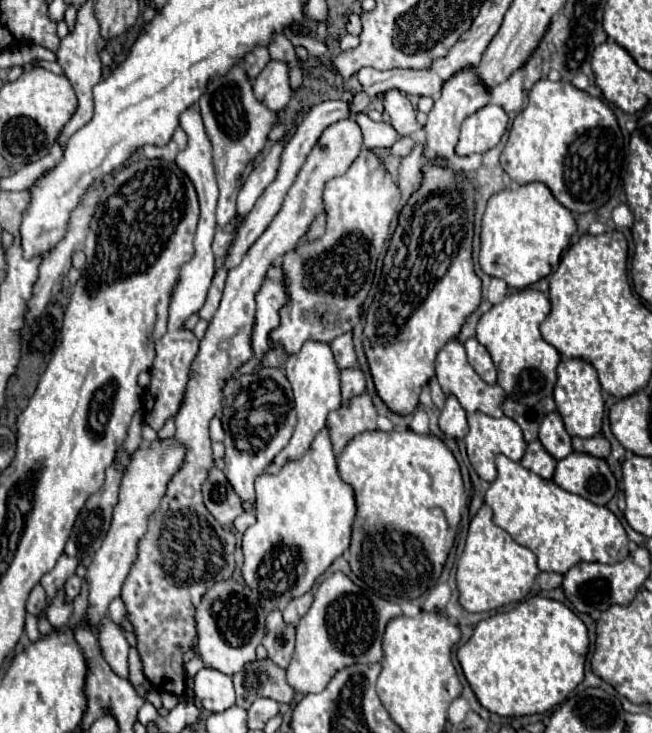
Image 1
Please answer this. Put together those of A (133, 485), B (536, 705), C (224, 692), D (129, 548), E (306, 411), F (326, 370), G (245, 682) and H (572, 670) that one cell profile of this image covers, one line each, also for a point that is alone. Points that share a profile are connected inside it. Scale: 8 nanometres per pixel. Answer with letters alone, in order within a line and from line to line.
A D
B H
C
E F
G

